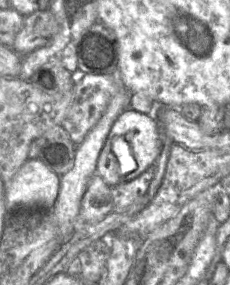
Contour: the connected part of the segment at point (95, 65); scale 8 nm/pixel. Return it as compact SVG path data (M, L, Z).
M95 22L83 33L77 45L77 71L117 75L118 60L115 34L101 22Z

